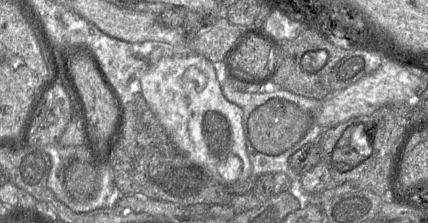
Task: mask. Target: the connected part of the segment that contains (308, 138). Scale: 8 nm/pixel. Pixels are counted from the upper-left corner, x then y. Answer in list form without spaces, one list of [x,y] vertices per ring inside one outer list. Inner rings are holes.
[[[224,78],[222,79],[222,93],[227,100],[243,110],[243,133],[253,176],[282,172],[291,178],[294,185],[299,185],[301,175],[290,166],[290,157],[303,146],[317,143],[324,131],[330,129],[322,128],[316,123],[316,112],[321,106],[322,100],[300,96],[280,87],[263,89],[257,85],[228,81]]]

